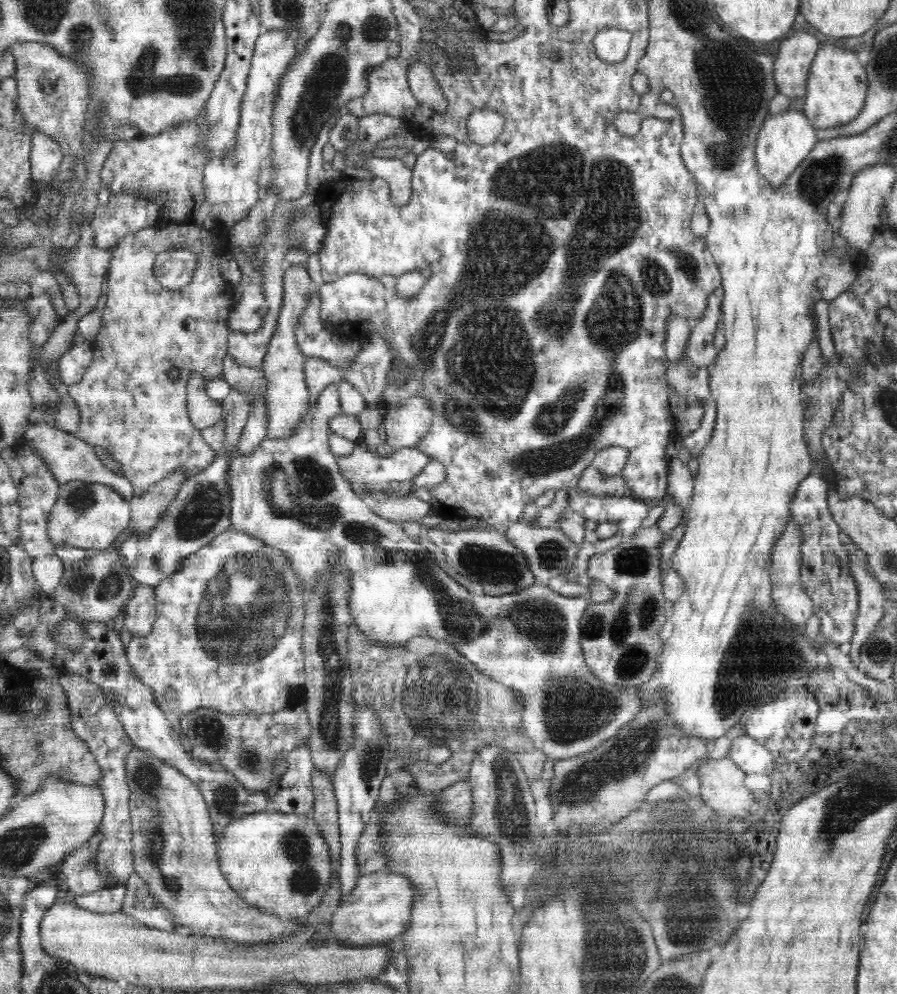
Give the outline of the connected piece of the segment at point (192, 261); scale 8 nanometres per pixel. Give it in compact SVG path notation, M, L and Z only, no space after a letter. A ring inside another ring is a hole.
M190 250L160 252L154 264L154 276L170 290L185 287L193 277L197 256Z

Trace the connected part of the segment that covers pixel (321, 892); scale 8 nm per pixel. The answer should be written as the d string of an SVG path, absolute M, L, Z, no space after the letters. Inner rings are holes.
M274 810L254 812L232 820L224 830L223 840L218 842L221 872L232 887L247 903L268 915L276 915L286 921L298 921L311 915L326 894L335 868L331 853L318 823L308 816L283 813Z

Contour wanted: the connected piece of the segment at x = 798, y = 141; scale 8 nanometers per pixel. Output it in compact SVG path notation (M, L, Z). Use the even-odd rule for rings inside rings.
M785 110L777 115L768 115L761 124L755 144L755 156L758 172L772 185L781 187L792 172L817 145L816 129L798 110Z

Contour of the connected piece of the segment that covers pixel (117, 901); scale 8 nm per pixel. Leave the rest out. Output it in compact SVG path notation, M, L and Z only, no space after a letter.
M126 885L102 888L90 894L71 897L72 902L78 907L96 913L114 913L122 911Z

